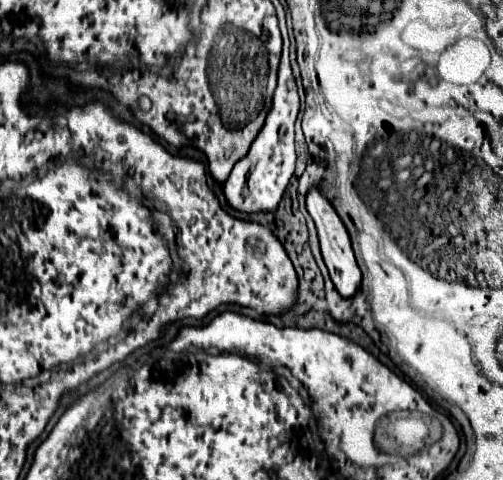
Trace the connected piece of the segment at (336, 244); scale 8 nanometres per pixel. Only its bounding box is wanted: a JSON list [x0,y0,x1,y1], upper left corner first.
[307,189,361,297]

